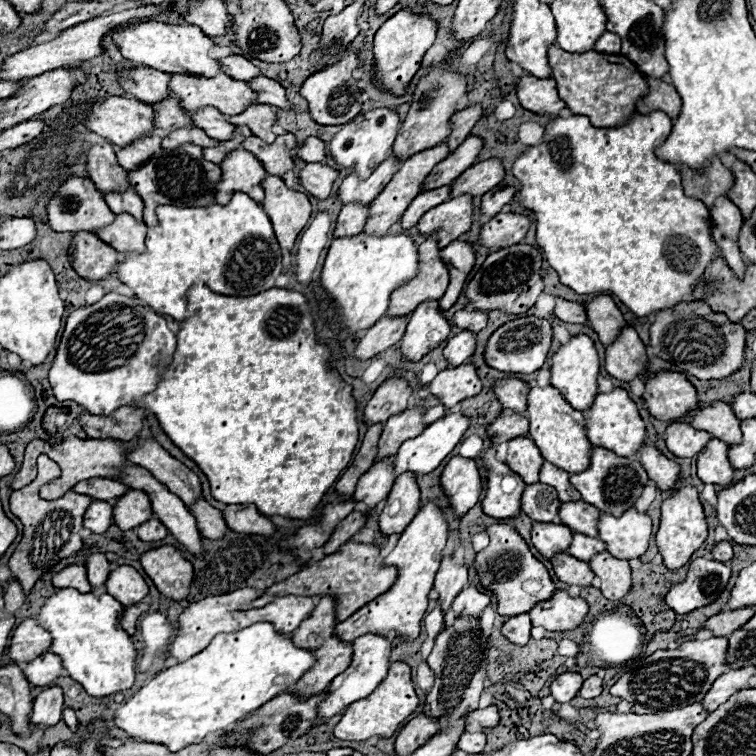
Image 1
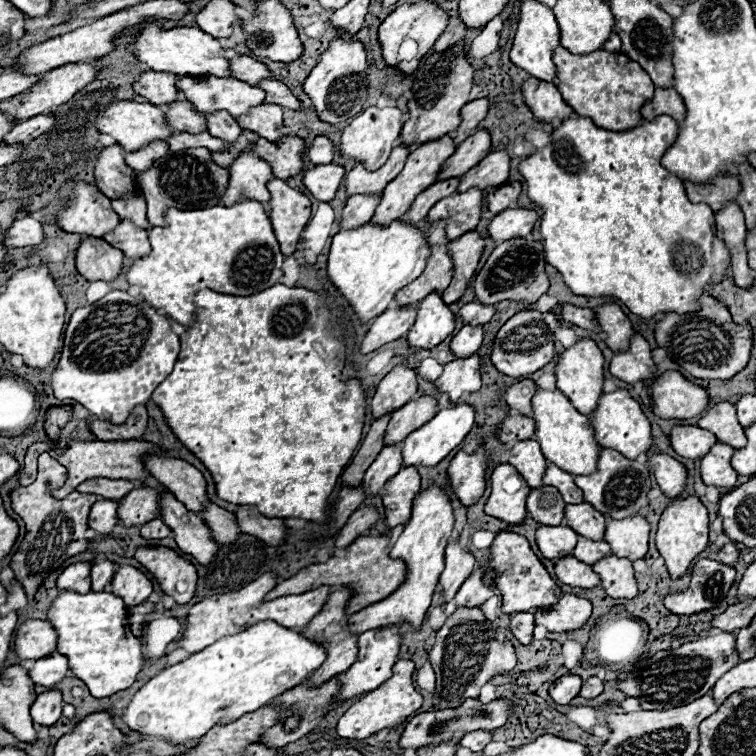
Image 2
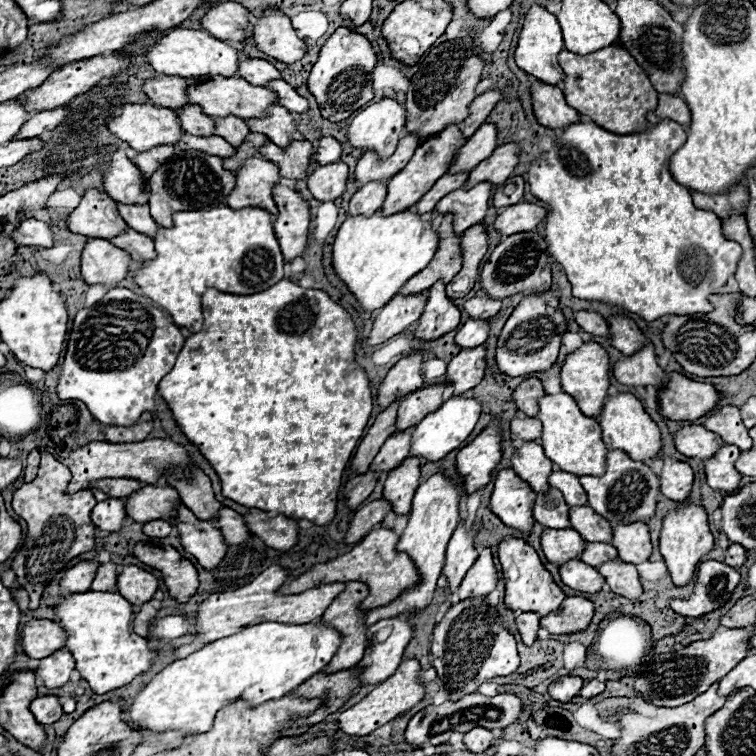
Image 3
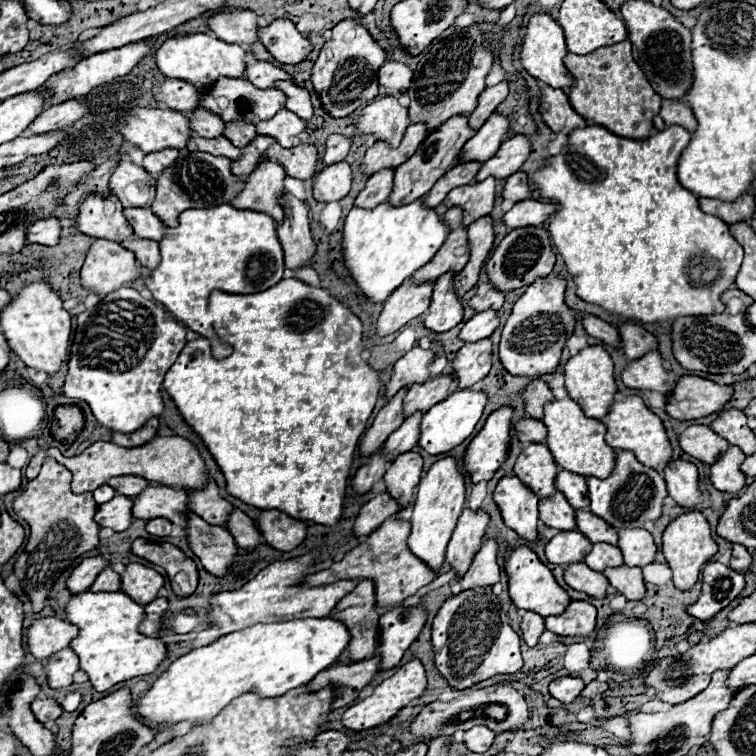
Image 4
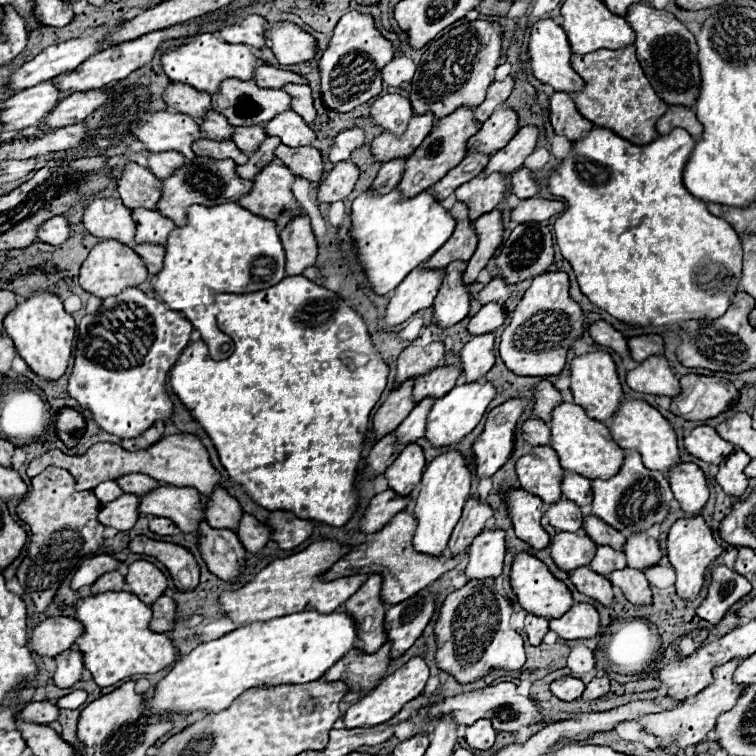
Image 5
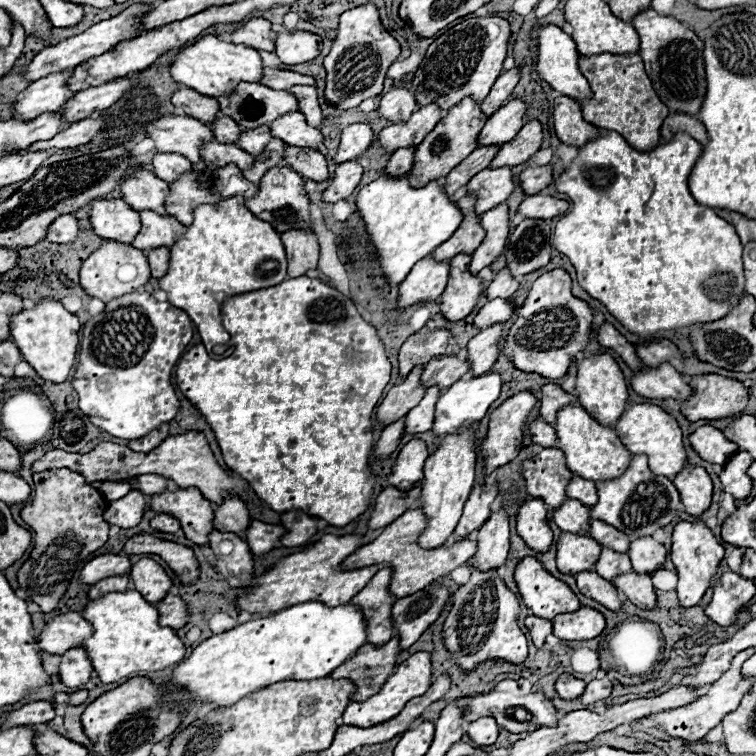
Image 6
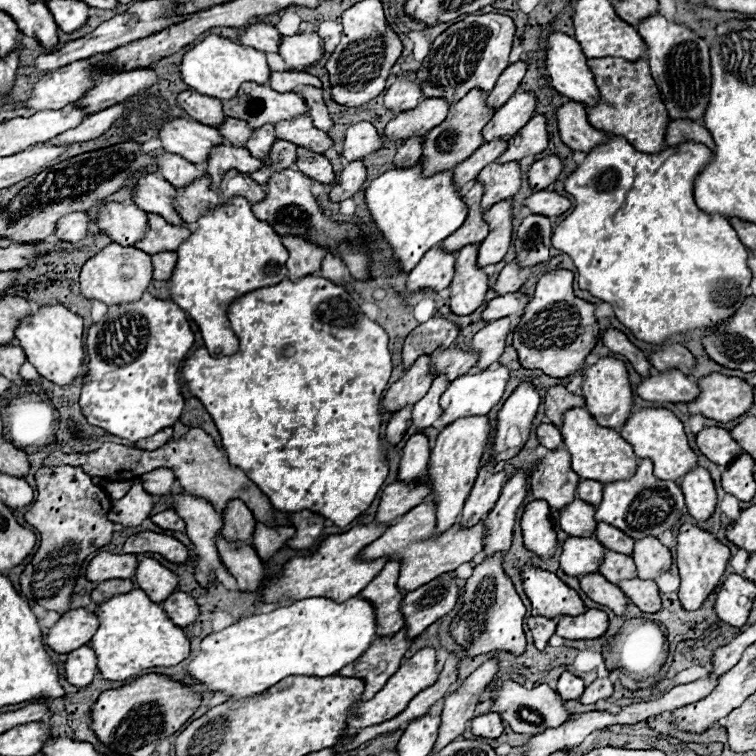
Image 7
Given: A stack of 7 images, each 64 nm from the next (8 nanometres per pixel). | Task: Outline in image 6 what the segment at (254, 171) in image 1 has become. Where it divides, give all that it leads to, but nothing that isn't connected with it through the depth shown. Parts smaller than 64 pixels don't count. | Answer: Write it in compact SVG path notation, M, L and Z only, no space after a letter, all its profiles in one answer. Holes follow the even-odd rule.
M274 166L270 168L262 182L258 184L260 194L254 198L246 200L246 206L260 218L270 222L276 232L286 232L286 230L312 230L312 220L310 220L310 200L304 194L306 180L294 172L290 166Z

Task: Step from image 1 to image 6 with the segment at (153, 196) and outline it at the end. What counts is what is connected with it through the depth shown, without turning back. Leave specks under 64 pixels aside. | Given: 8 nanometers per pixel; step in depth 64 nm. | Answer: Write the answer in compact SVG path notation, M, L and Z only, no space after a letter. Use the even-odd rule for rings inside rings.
M230 164L226 168L218 168L218 170L212 170L212 168L206 168L202 172L192 170L186 176L182 176L180 180L170 182L170 194L168 194L168 200L166 200L166 208L168 208L170 216L174 216L180 224L190 226L192 220L194 220L194 208L196 206L200 206L200 204L218 204L228 196L252 198L252 196L256 196L256 192L258 192L258 186L252 184L250 180L242 178L242 172L234 164Z

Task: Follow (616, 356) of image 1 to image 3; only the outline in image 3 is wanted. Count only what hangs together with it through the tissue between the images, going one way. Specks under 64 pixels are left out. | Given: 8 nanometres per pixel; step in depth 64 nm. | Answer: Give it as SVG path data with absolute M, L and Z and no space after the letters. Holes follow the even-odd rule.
M648 344L642 350L638 350L634 356L624 356L620 362L612 368L616 380L626 386L654 386L662 388L670 380L670 374L666 374L658 362L654 346Z

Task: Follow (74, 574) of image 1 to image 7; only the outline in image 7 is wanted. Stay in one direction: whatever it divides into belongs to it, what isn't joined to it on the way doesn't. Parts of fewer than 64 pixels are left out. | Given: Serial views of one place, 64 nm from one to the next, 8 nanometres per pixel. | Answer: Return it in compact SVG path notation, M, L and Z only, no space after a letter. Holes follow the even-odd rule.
M100 552L94 556L86 568L86 578L92 582L100 580L112 580L112 576L124 576L134 578L138 568L138 560L134 554L110 554Z

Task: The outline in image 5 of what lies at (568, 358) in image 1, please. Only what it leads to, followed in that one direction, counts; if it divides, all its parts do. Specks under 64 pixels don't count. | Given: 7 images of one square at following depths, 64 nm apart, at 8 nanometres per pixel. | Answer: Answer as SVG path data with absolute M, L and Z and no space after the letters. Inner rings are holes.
M598 350L598 352L588 352L582 356L576 356L570 364L570 378L572 378L570 390L574 394L574 402L578 406L582 406L590 418L608 422L616 414L616 410L622 402L624 390L622 390L618 372L616 372L616 364L608 352Z

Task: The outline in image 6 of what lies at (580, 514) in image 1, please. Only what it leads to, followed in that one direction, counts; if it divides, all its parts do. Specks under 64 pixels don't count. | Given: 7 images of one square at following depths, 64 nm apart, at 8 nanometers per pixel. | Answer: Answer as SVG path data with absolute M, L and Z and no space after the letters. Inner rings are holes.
M600 520L590 522L590 536L600 542L606 548L616 548L616 552L628 552L630 548L630 538L624 536L624 532L616 532L610 524L604 524Z

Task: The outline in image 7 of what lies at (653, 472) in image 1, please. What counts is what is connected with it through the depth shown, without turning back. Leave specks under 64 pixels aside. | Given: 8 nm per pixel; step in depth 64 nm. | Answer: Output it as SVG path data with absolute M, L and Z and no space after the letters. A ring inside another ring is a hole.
M696 468L692 472L688 472L678 486L682 488L684 496L686 496L686 508L690 510L690 514L698 520L704 522L714 514L716 502L718 502L718 494L716 494L716 486L714 480L710 478L706 468Z

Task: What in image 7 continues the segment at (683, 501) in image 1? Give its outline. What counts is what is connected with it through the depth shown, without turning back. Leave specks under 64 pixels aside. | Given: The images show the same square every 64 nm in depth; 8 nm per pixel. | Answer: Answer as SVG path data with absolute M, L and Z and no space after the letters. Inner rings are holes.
M684 524L678 532L678 556L676 564L680 570L680 602L686 610L698 610L706 598L714 592L714 588L720 584L724 570L730 560L730 548L718 542L710 532L696 528L692 524Z

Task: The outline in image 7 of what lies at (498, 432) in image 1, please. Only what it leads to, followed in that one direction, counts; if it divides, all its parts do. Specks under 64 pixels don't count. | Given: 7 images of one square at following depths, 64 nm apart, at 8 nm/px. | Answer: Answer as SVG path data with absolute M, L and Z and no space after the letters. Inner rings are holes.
M540 424L538 430L538 440L542 446L546 446L548 450L558 450L558 448L564 448L564 438L560 434L560 430L554 426L554 424Z

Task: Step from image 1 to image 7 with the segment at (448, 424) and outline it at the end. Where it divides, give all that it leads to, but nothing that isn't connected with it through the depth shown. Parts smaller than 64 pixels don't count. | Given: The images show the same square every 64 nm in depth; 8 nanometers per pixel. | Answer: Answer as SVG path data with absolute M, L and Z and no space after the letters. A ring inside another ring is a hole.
M490 366L476 374L464 374L452 380L440 398L444 408L442 426L458 420L460 416L484 416L502 398L506 382L510 380L508 366Z

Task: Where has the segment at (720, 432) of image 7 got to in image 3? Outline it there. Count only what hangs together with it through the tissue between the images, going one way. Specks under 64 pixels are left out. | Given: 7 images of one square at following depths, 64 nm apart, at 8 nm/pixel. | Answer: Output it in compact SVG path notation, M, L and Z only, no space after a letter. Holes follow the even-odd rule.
M686 426L678 430L674 434L674 442L678 452L700 460L710 460L724 446L724 440L714 432L708 432L704 426Z

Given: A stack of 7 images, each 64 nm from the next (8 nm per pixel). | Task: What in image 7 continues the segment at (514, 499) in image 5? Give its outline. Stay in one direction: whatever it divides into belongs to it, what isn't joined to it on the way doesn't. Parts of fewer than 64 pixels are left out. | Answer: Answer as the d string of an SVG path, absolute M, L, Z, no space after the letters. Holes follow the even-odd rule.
M544 500L526 504L520 526L524 534L524 546L542 560L550 560L558 548L558 538L550 520L550 506Z

